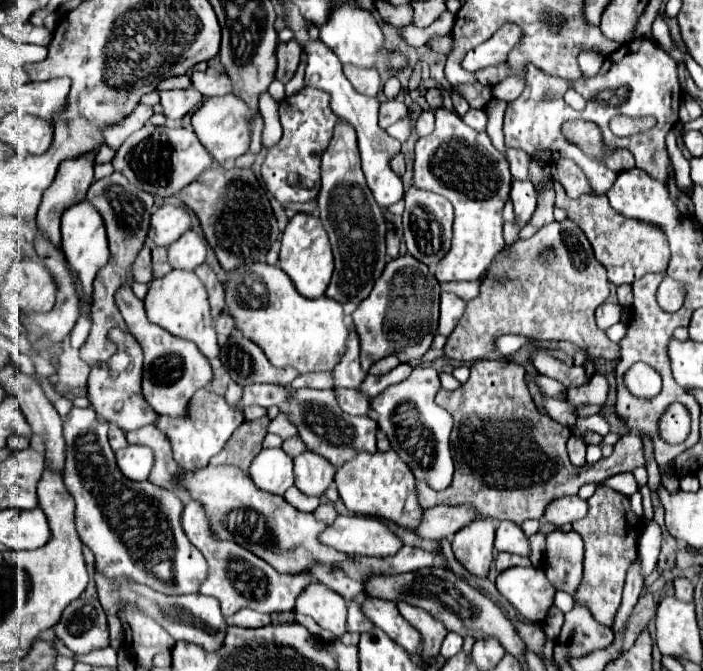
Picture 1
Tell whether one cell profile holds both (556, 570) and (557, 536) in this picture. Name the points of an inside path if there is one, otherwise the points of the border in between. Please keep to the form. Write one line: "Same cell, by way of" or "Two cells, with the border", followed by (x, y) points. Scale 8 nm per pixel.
Same cell, by way of (556, 553)

